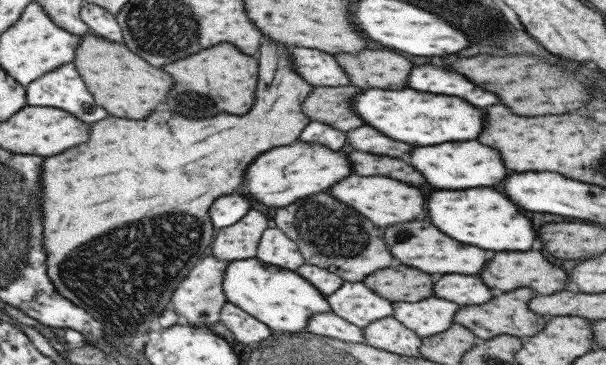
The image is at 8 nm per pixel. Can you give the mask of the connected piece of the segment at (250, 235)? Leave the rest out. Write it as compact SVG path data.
M250 208L237 223L216 230L210 255L227 262L254 258L260 237L267 228L268 219L260 210Z

